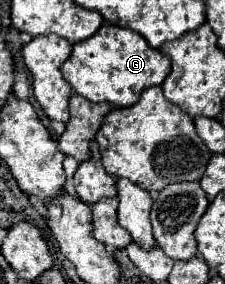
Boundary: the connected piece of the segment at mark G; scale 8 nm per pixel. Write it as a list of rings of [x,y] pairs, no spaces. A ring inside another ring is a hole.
[[[103,23],[95,35],[75,43],[69,59],[61,65],[65,81],[77,95],[95,103],[107,101],[113,107],[133,105],[141,91],[151,85],[161,85],[171,71],[171,61],[159,49],[147,45],[147,41],[131,29],[123,29],[111,23]]]

